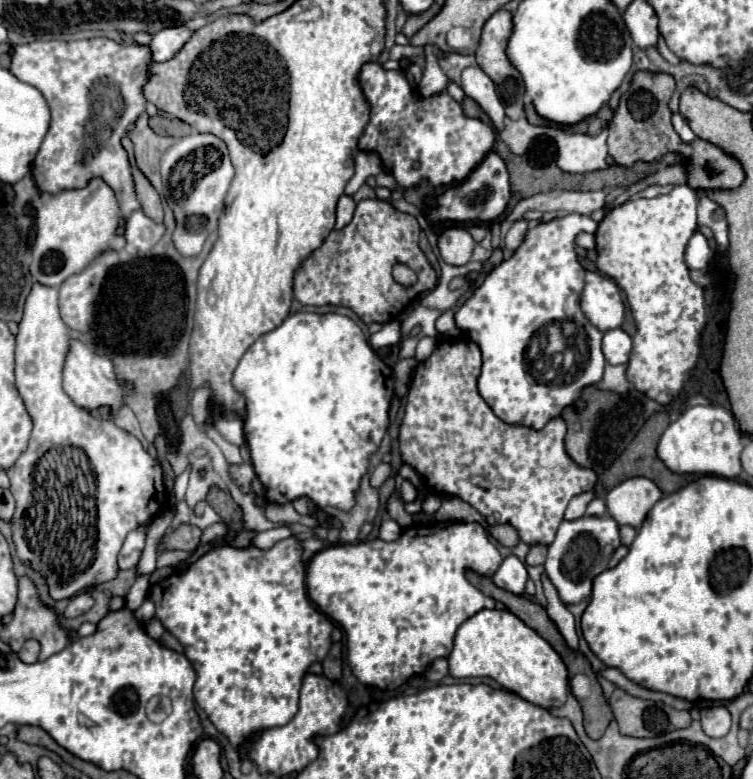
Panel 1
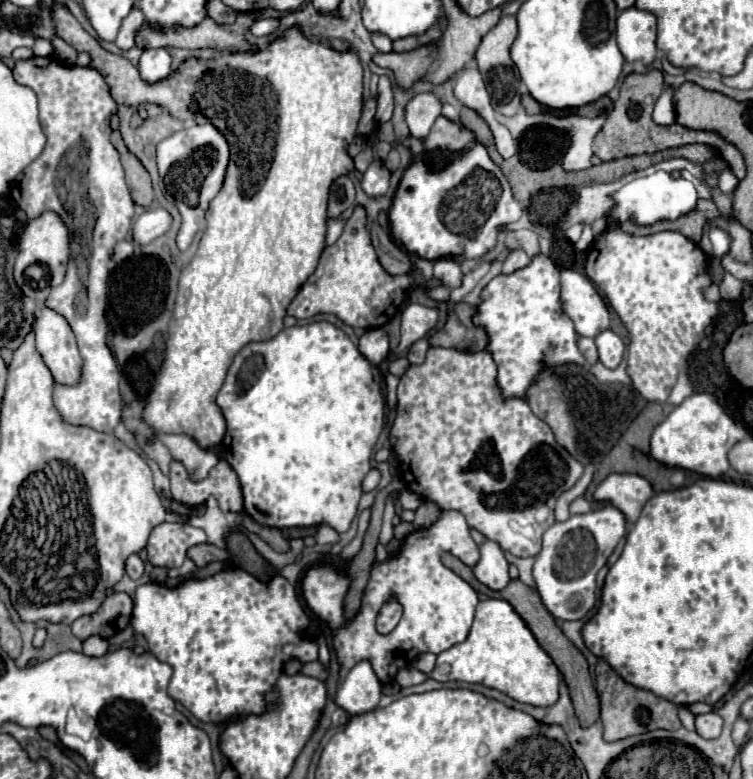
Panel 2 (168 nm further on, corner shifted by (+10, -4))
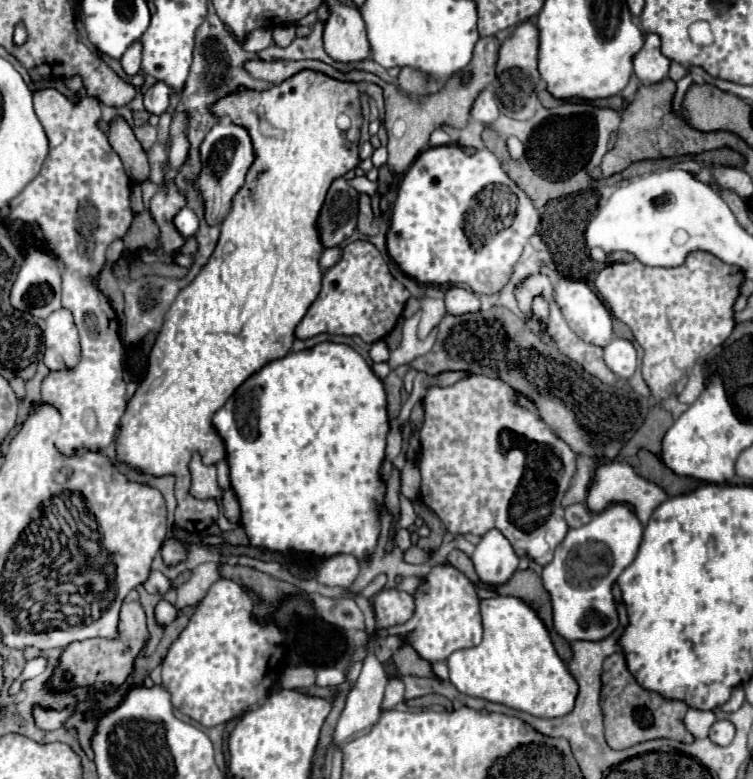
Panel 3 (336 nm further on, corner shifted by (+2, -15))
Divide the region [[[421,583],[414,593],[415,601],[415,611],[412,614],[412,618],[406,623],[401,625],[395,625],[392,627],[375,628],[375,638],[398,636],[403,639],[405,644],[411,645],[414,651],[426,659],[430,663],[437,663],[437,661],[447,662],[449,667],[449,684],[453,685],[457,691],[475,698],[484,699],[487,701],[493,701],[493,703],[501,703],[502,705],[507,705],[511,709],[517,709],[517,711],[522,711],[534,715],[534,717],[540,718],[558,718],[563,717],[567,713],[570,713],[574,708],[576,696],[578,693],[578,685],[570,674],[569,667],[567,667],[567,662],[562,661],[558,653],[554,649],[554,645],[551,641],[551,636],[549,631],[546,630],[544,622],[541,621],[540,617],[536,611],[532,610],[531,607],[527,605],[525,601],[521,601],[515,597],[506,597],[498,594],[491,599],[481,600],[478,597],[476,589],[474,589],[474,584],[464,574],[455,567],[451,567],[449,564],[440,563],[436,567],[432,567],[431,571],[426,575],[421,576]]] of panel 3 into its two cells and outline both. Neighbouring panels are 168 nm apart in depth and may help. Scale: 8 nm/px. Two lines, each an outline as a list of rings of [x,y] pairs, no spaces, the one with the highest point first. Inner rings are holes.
[[[440,563],[432,567],[431,571],[421,576],[421,583],[414,593],[415,611],[406,623],[392,627],[375,628],[375,638],[398,636],[405,644],[411,645],[414,651],[430,663],[447,662],[448,657],[459,649],[477,647],[483,639],[483,620],[480,611],[480,601],[474,584],[464,574],[449,564]]]
[[[498,594],[491,599],[480,601],[483,620],[483,639],[477,647],[454,651],[447,659],[449,684],[457,691],[475,698],[507,705],[540,718],[558,718],[574,708],[578,685],[570,674],[567,662],[562,661],[554,649],[549,631],[536,611],[525,601]]]

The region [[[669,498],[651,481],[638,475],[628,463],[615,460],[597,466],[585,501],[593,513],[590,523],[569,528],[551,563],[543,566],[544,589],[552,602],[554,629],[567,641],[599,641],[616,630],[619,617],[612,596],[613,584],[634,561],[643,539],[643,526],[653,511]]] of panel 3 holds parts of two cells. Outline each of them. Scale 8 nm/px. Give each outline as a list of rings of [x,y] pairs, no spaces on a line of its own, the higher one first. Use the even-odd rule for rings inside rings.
[[[615,460],[597,466],[597,471],[595,471],[593,477],[593,486],[590,486],[585,504],[593,514],[601,513],[601,511],[618,503],[627,505],[636,514],[641,525],[645,526],[648,524],[651,515],[653,515],[653,511],[664,503],[666,498],[669,498],[668,494],[658,485],[638,475],[628,463]]]
[[[618,503],[601,513],[593,514],[590,523],[569,528],[556,550],[551,563],[543,566],[541,574],[544,589],[552,602],[554,629],[567,641],[599,641],[616,630],[619,617],[612,596],[613,584],[634,561],[643,526],[627,505]]]

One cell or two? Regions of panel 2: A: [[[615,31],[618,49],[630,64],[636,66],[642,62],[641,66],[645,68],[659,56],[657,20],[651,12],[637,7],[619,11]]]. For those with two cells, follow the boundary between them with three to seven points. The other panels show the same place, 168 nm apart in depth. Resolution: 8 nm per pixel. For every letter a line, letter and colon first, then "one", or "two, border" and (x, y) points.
A: one

